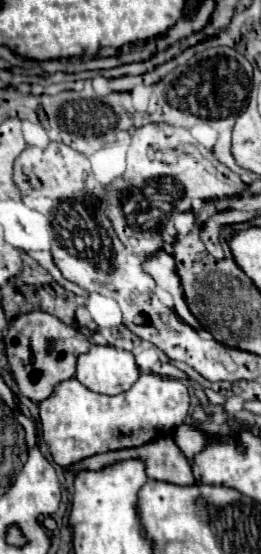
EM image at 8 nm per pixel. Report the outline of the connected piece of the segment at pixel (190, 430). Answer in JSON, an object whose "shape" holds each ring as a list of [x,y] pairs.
{"shape":[[[184,424],[184,426],[176,428],[172,436],[174,436],[176,444],[182,448],[182,452],[186,454],[188,460],[192,460],[194,454],[198,454],[198,452],[206,446],[206,442],[210,442],[210,440],[206,438],[206,434],[202,434],[200,430],[196,430],[196,428],[190,426],[190,424]]]}

